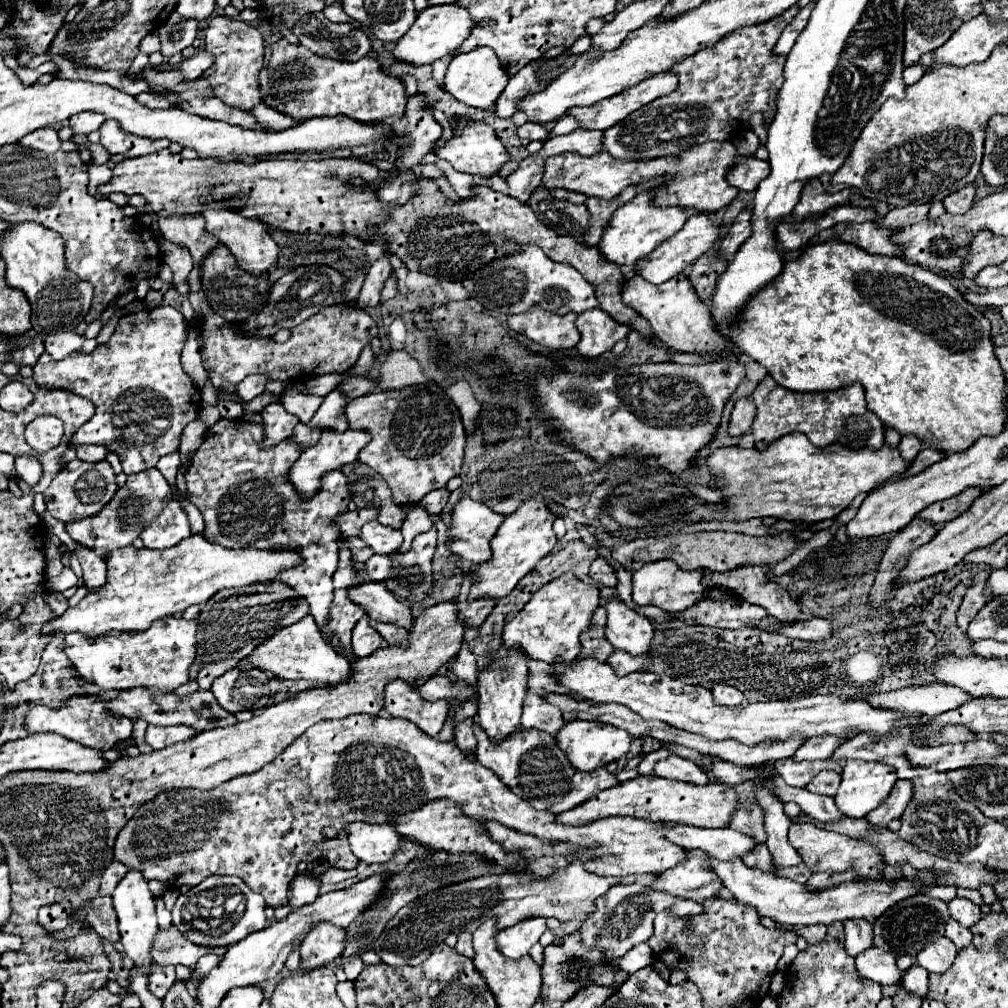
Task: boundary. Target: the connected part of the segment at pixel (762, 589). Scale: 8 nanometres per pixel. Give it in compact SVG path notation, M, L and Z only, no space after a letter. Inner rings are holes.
M743 565L725 573L705 571L703 585L707 589L725 587L747 603L767 609L777 621L793 621L795 615L801 615L797 601L793 601L777 583L769 581L759 565Z

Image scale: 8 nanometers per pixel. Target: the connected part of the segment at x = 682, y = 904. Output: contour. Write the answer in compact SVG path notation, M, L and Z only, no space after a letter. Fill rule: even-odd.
M615 885L603 897L595 901L595 911L581 923L577 933L581 935L581 943L587 949L599 949L609 961L623 957L635 945L647 941L653 935L653 917L661 911L669 911L675 915L699 915L703 907L691 899L675 897L669 893L653 891L643 885Z

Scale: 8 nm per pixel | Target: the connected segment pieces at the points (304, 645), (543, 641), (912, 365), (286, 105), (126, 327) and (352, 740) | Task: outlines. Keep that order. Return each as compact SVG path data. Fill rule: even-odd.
M311 615L303 617L291 627L279 629L271 639L267 639L267 643L257 645L253 653L241 661L239 667L271 671L279 679L309 679L323 685L335 685L343 681L343 677L347 677L347 671L351 671L349 659L327 645Z
M565 573L541 587L525 609L505 625L503 647L519 647L529 659L545 661L549 665L555 663L555 659L561 659L563 663L575 661L581 651L579 635L587 629L595 607L599 607L599 589L579 581L573 573Z
M825 241L809 245L801 251L801 255L793 261L785 261L783 273L767 285L767 289L761 289L757 295L753 295L747 305L741 311L739 319L731 323L727 329L719 329L729 341L733 341L741 353L753 357L757 363L761 363L769 375L785 389L791 391L835 391L841 387L847 387L851 383L861 383L865 387L865 399L867 407L887 425L897 429L901 435L931 435L931 447L943 451L943 453L955 453L961 449L967 449L967 445L973 445L983 435L995 435L1003 429L1007 413L1005 413L1005 377L1001 371L999 361L995 361L995 347L991 345L991 323L989 319L973 307L969 301L961 297L961 293L951 285L947 277L935 275L919 265L911 265L901 257L881 257L881 255L869 255L857 245L849 245L843 241Z
M281 39L271 45L271 59L261 69L259 91L261 91L261 99L267 107L271 107L283 115L289 115L297 121L311 119L311 117L345 115L359 123L391 125L393 121L403 117L405 105L407 105L405 85L397 77L387 75L373 57L361 57L355 63L343 63L343 61L319 57L301 45L293 47L287 39ZM285 63L289 63L287 65L287 69L291 69L289 73L299 73L297 67L301 67L303 73L311 75L313 89L289 95L285 99ZM273 89L275 89L275 93L273 93Z
M169 305L145 309L121 317L111 339L105 345L95 347L95 351L91 351L89 355L71 353L63 361L55 361L47 357L47 353L43 353L37 365L33 365L33 379L41 389L71 391L93 401L95 417L87 425L79 427L79 431L71 439L71 445L103 445L119 455L125 475L141 473L145 469L155 467L163 455L179 449L179 439L185 425L195 421L201 409L201 393L193 385L191 377L181 369L179 361L185 339L187 323L177 309Z
M359 715L345 717L343 721L319 721L257 773L235 777L211 791L183 789L163 793L155 801L141 805L115 841L115 859L123 861L129 869L143 869L147 879L157 879L171 889L179 889L183 885L195 887L209 875L235 875L241 877L249 889L263 895L267 905L281 907L289 901L287 891L301 861L329 861L337 869L357 867L359 859L355 859L351 853L345 835L347 823L387 823L389 819L415 811L435 799L453 799L461 803L467 817L477 821L499 821L509 829L535 835L549 843L571 843L577 849L591 849L591 853L579 853L575 859L579 859L589 873L597 875L659 875L675 867L685 857L685 849L679 849L661 837L661 831L667 825L637 821L633 817L605 817L587 825L557 823L555 813L533 809L525 799L503 785L495 773L479 765L475 753L463 753L453 741L437 741L411 721ZM323 827L339 829L339 837L325 839L321 835Z

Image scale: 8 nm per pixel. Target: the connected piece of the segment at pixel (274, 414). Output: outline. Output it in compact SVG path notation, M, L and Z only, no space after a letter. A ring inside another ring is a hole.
M271 403L261 411L263 417L263 427L265 427L265 437L263 437L263 447L273 447L285 439L291 437L295 425L299 419L291 413L285 411L281 403Z

